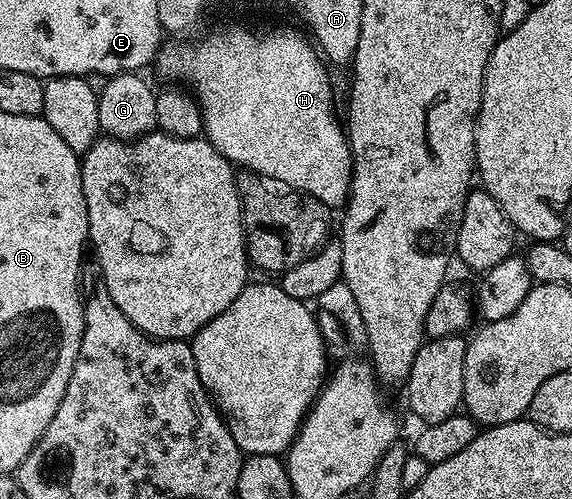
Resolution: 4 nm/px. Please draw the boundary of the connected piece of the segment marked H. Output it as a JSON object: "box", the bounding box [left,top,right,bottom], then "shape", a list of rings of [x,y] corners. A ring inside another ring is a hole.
{"box":[155,26,353,208],"shape":[[[233,26],[226,34],[213,34],[210,38],[199,39],[198,42],[173,40],[170,41],[173,42],[170,46],[162,45],[158,49],[155,67],[157,66],[158,72],[163,77],[178,78],[181,81],[178,83],[188,84],[191,87],[197,104],[201,107],[201,119],[205,121],[204,137],[227,161],[233,163],[234,167],[245,172],[259,174],[262,178],[272,180],[274,183],[282,182],[283,185],[290,186],[293,190],[302,190],[303,193],[318,198],[325,206],[341,208],[349,200],[349,189],[353,179],[353,153],[349,151],[346,127],[343,125],[342,119],[341,122],[337,119],[337,106],[333,103],[333,82],[329,79],[330,67],[323,61],[316,45],[300,29],[297,30],[269,30],[266,34],[256,34],[253,30],[244,30],[241,26]]]}

